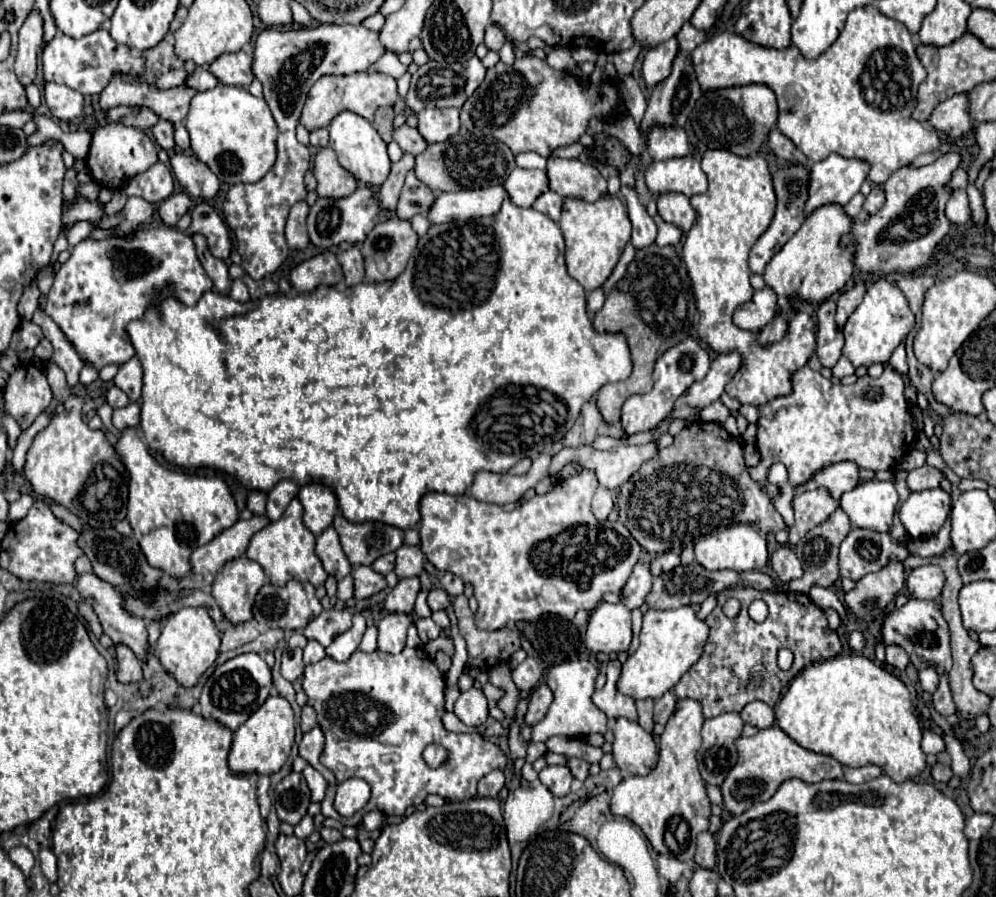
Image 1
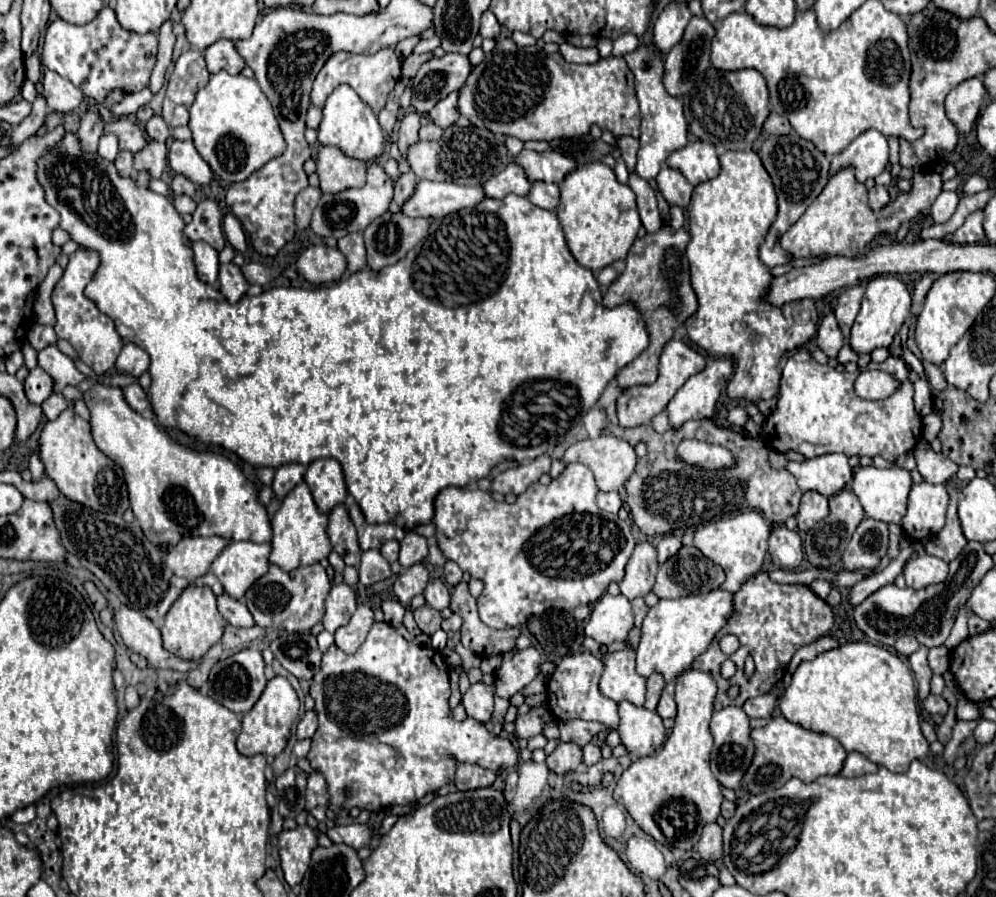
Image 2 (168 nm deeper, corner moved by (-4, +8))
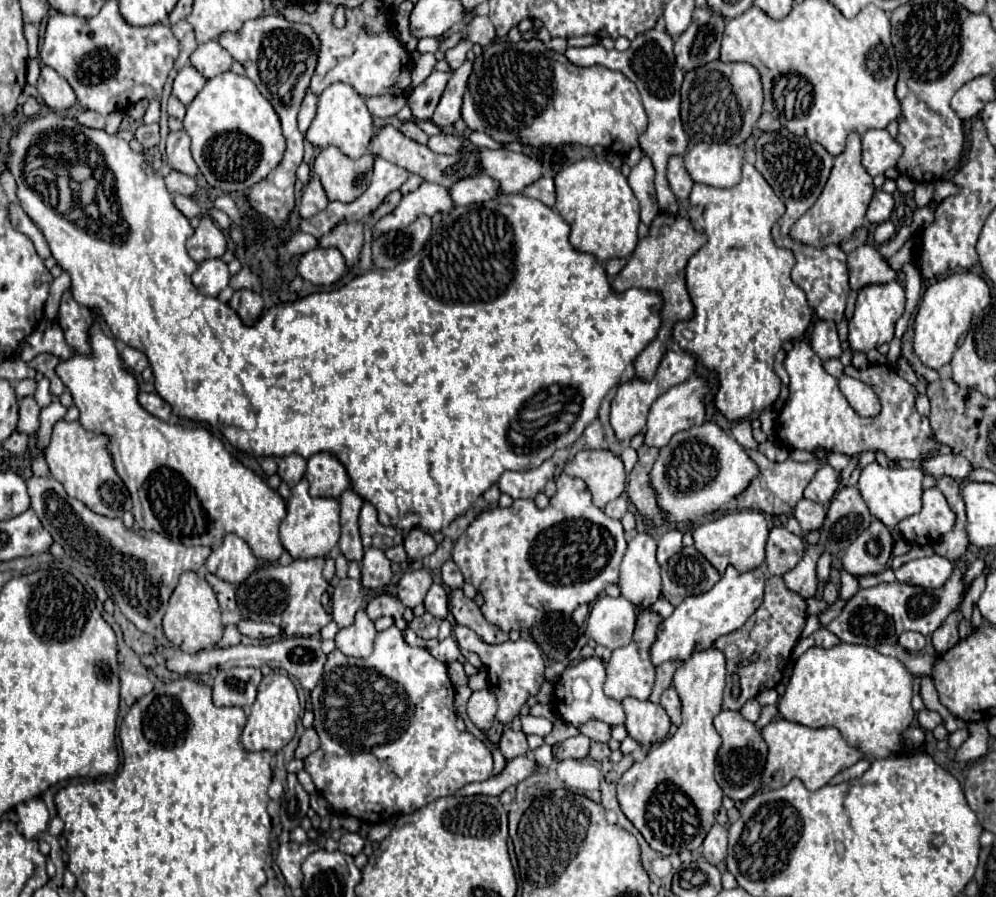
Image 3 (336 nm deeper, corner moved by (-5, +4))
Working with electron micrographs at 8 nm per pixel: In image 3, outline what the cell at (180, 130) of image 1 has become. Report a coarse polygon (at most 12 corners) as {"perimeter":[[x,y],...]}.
{"perimeter":[[176,97],[168,101],[168,117],[182,121],[186,107]]}

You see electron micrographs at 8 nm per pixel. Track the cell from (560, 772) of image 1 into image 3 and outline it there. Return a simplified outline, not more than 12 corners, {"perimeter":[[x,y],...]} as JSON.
{"perimeter":[[576,735],[562,741],[556,759],[586,759],[590,739]]}

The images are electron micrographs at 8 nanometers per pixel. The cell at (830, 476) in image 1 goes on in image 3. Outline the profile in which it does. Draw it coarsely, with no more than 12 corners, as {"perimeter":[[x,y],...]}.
{"perimeter":[[822,465],[804,489],[804,497],[828,505],[840,473]]}

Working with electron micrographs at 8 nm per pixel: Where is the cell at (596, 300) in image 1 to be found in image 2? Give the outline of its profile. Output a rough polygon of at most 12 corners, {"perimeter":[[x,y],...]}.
{"perimeter":[[607,265],[597,273],[601,287],[611,285],[617,271]]}

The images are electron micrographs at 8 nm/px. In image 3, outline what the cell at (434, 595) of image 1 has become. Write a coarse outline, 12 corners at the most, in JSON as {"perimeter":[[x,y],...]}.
{"perimeter":[[434,583],[424,599],[428,613],[448,615],[448,595]]}

